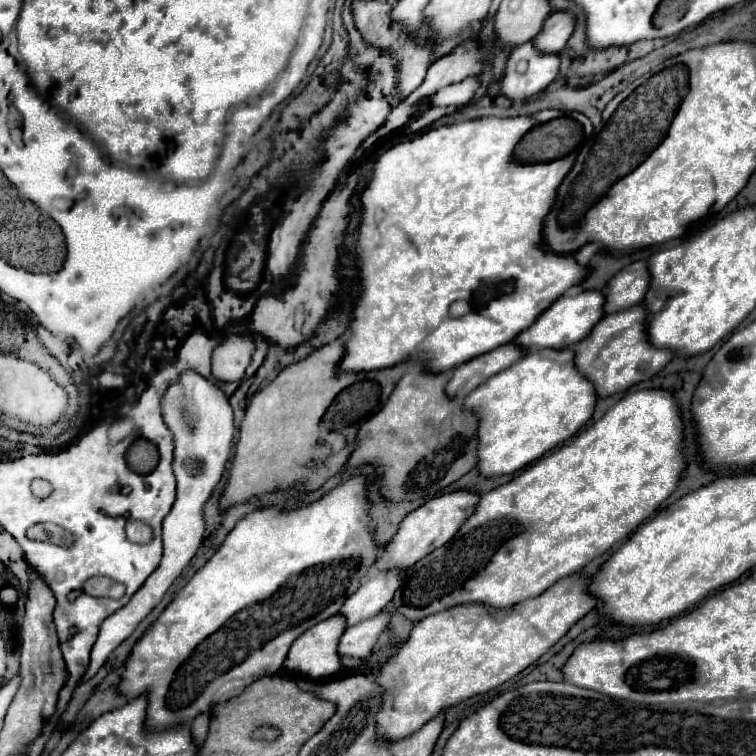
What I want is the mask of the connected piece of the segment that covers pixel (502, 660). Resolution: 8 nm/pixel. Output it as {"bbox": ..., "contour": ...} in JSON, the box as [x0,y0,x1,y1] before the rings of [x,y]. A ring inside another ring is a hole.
{"bbox":[374,575,596,741],"contour":[[[570,575],[554,583],[548,591],[544,591],[536,599],[526,599],[510,609],[490,609],[486,605],[462,605],[430,615],[414,625],[408,641],[400,647],[396,655],[392,655],[376,673],[374,681],[384,689],[382,707],[376,713],[376,731],[382,741],[400,741],[418,729],[424,727],[430,719],[440,713],[446,713],[450,707],[496,689],[504,681],[512,679],[520,671],[524,671],[530,663],[540,659],[578,619],[582,619],[588,611],[596,607],[596,601],[586,593],[588,579],[578,575]]]}

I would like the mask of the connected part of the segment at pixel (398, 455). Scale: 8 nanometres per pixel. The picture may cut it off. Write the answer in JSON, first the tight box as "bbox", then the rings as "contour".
{"bbox":[346,369,476,501],"contour":[[[408,369],[398,381],[394,393],[384,403],[384,407],[370,417],[356,435],[356,447],[348,457],[346,469],[356,469],[360,465],[372,465],[380,479],[380,495],[386,501],[414,501],[426,499],[440,493],[450,483],[458,481],[476,465],[476,415],[460,409],[460,405],[446,397],[444,385],[448,377],[430,375],[424,369]]]}

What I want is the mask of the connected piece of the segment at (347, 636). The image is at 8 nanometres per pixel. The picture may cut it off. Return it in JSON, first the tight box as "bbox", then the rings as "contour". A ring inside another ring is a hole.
{"bbox":[338,613,390,659],"contour":[[[380,613],[378,617],[372,617],[354,627],[348,627],[338,641],[338,655],[366,659],[374,649],[378,635],[386,629],[388,619],[390,619],[390,613]]]}

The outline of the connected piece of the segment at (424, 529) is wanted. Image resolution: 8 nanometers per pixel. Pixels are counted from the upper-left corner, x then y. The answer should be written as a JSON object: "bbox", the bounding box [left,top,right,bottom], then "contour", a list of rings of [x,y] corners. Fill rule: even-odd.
{"bbox":[374,491,480,571],"contour":[[[456,491],[456,493],[446,493],[446,495],[438,495],[430,501],[426,501],[422,507],[418,507],[416,511],[408,513],[406,519],[400,523],[398,533],[392,537],[392,541],[380,551],[374,567],[378,571],[388,571],[388,569],[408,569],[412,567],[418,559],[426,557],[430,551],[442,547],[442,543],[450,541],[458,527],[462,527],[462,523],[466,521],[466,517],[474,511],[474,505],[478,503],[480,495],[470,493],[470,491]]]}

